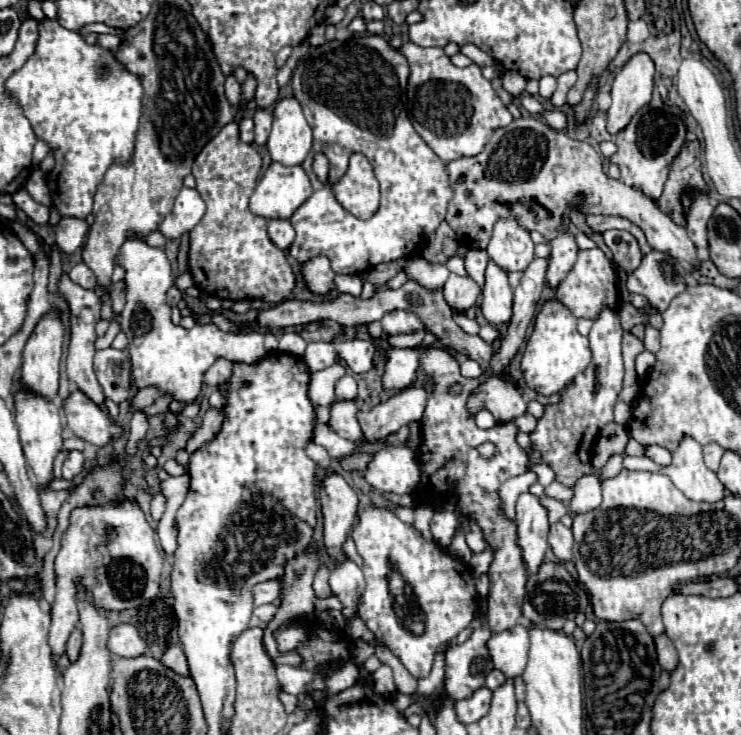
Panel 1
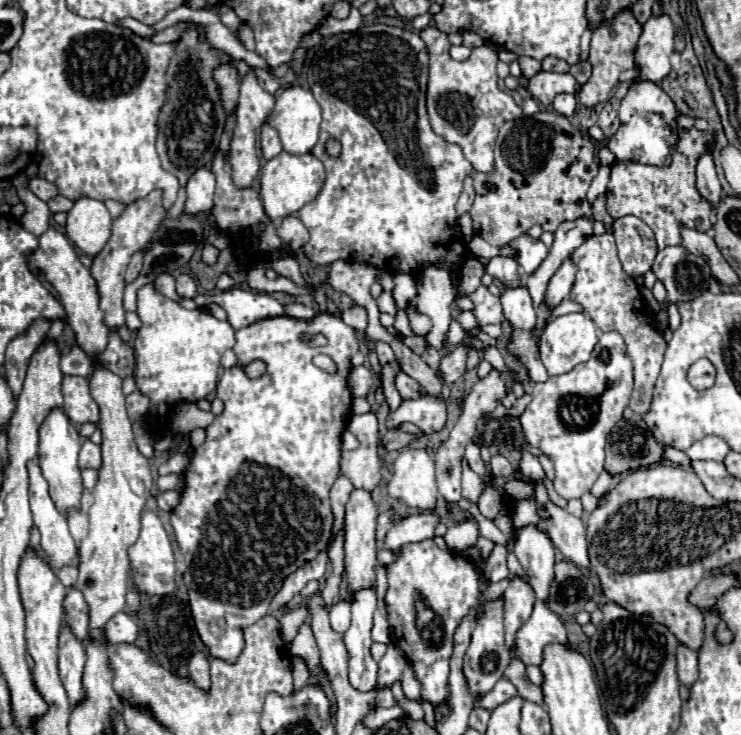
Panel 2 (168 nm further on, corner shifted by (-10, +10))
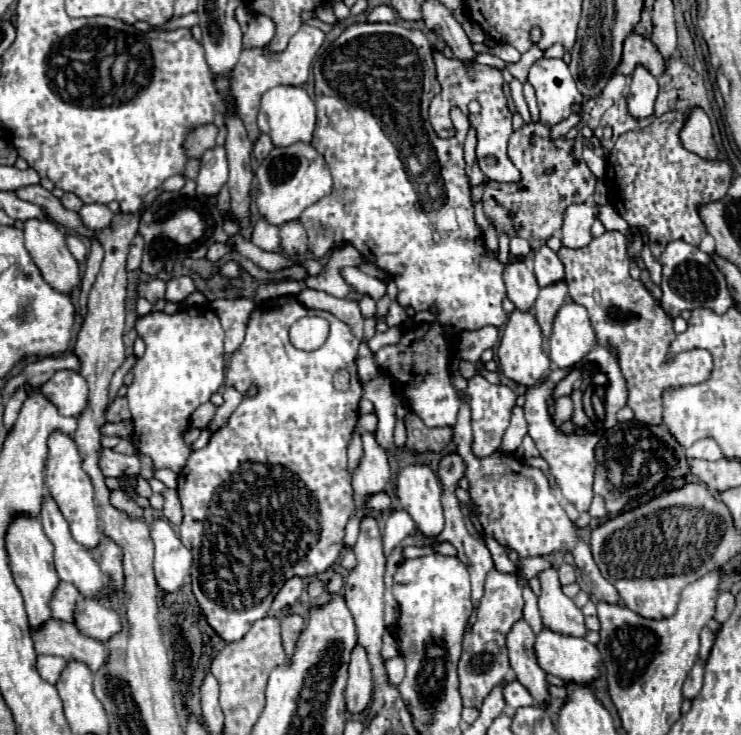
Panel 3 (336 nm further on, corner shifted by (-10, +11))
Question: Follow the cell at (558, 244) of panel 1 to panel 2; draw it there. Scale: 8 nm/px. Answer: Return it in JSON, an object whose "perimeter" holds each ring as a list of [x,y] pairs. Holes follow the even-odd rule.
{"perimeter":[[[568,256],[562,266],[556,270],[556,274],[552,276],[550,284],[548,284],[548,290],[546,290],[546,304],[550,308],[554,308],[556,304],[560,304],[564,298],[568,298],[570,294],[570,288],[574,284],[574,278],[576,278],[576,264],[572,260],[572,256]]]}

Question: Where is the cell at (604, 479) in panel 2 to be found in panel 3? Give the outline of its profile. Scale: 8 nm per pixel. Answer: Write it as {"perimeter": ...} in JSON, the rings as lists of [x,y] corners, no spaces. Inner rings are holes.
{"perimeter":[[[594,497],[592,507],[590,507],[588,513],[590,513],[592,519],[598,519],[598,521],[606,521],[608,519],[608,513],[604,509],[604,501],[600,501],[600,497]]]}

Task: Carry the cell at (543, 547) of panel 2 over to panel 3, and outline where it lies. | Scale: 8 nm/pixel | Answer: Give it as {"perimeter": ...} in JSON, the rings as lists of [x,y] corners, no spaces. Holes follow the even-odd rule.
{"perimeter":[[[546,569],[540,575],[542,583],[542,593],[538,597],[540,605],[540,615],[544,621],[544,627],[560,633],[560,635],[570,635],[570,637],[584,637],[586,635],[586,625],[584,625],[584,615],[582,611],[568,599],[558,581],[558,571],[556,569]]]}

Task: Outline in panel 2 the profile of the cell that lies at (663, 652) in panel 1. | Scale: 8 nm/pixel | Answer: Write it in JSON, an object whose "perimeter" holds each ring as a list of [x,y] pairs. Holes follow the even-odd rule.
{"perimeter":[[[678,644],[676,664],[678,664],[680,682],[686,686],[692,686],[692,682],[698,678],[698,656],[696,656],[696,652],[690,650],[686,644]]]}

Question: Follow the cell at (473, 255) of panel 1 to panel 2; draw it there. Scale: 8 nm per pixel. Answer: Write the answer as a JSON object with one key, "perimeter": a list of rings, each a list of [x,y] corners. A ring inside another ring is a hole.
{"perimeter":[[[494,256],[488,260],[488,264],[484,266],[486,274],[490,274],[492,278],[500,278],[506,282],[506,286],[520,286],[520,278],[518,278],[518,262],[514,258],[508,256]]]}

